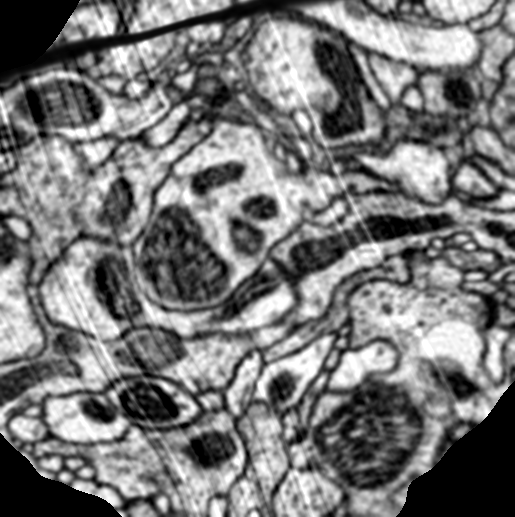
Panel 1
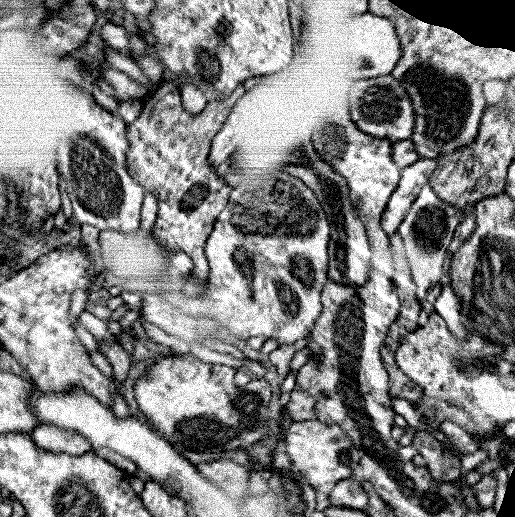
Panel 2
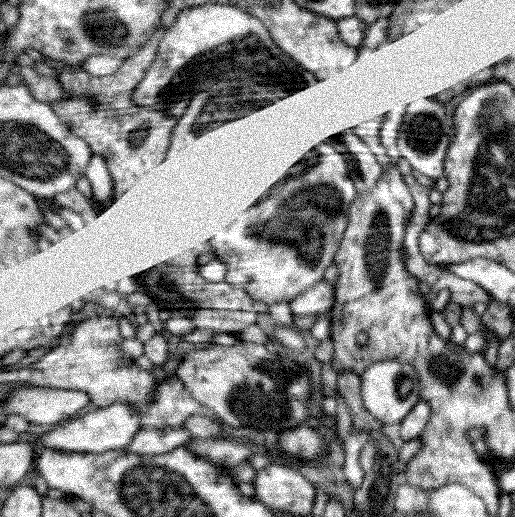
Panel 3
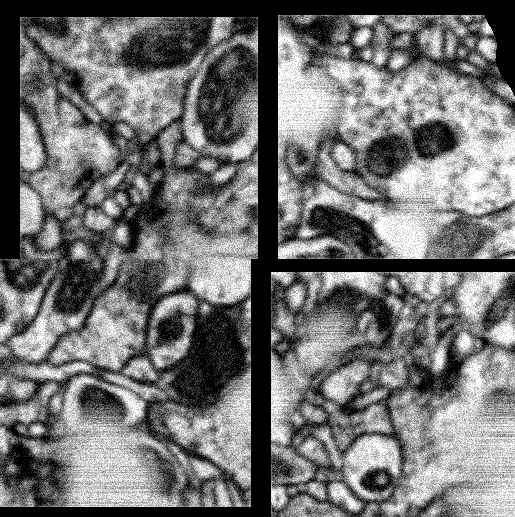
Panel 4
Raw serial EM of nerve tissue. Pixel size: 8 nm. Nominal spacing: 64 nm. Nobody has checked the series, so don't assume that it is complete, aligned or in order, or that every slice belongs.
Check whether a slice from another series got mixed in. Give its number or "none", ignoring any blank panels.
none

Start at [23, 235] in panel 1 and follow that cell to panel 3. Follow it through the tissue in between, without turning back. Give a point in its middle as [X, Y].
[100, 67]

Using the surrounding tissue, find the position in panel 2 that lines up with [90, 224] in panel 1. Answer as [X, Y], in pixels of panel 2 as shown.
[206, 158]

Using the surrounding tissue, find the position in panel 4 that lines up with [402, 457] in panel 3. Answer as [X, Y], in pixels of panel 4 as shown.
[312, 488]

